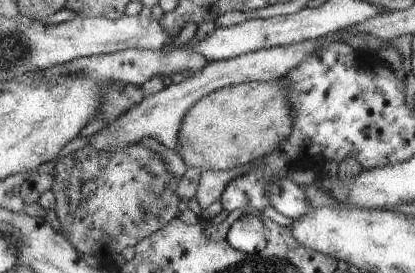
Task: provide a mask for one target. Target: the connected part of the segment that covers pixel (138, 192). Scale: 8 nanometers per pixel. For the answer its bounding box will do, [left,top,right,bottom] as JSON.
[51,142,179,256]

